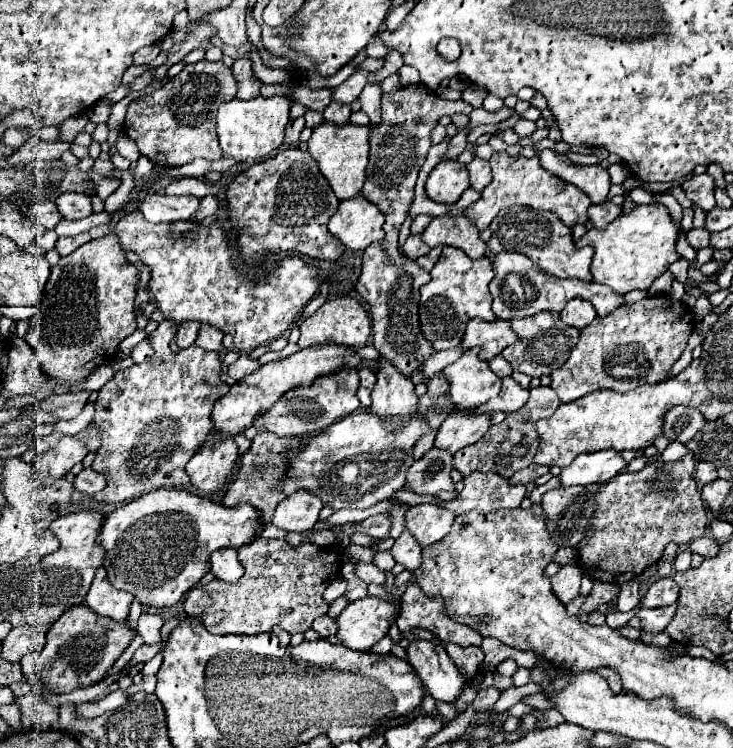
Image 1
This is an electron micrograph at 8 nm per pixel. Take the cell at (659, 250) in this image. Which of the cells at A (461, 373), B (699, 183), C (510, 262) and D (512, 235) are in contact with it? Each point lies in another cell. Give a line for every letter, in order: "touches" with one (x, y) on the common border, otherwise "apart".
A: apart
B: apart
C: touches (608, 286)
D: touches (592, 257)

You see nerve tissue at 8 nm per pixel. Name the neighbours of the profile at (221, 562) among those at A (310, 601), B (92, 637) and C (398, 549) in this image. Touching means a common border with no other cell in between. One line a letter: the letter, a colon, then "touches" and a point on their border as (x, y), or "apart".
A: touches (240, 577)
B: apart
C: apart

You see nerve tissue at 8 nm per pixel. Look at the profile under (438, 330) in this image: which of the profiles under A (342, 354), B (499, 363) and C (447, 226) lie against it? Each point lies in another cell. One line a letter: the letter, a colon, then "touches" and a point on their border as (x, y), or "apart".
A: apart
B: apart
C: touches (464, 251)

